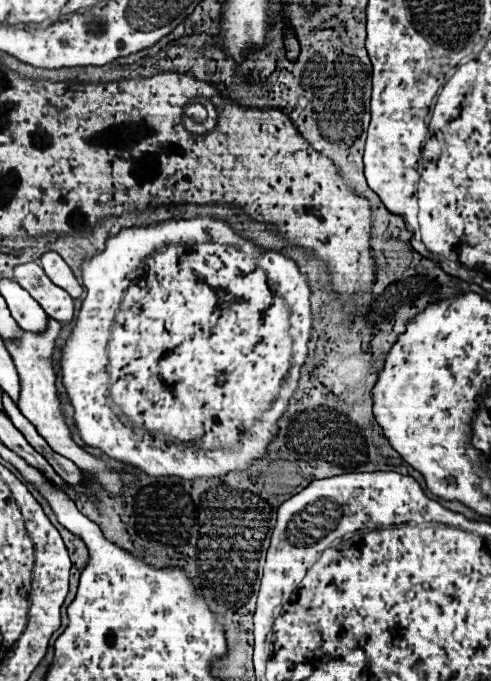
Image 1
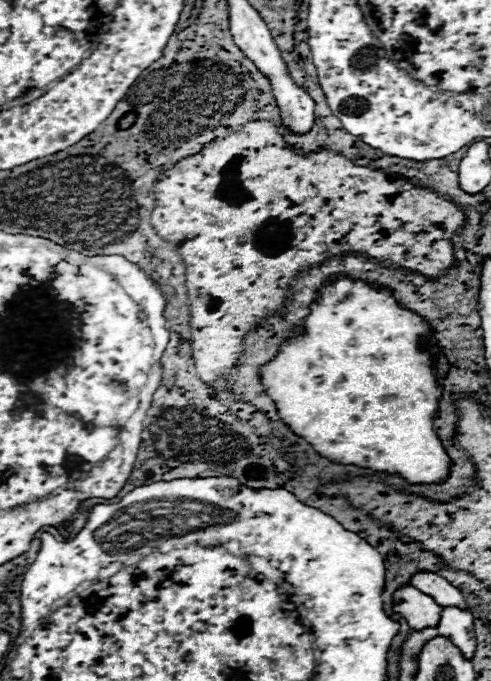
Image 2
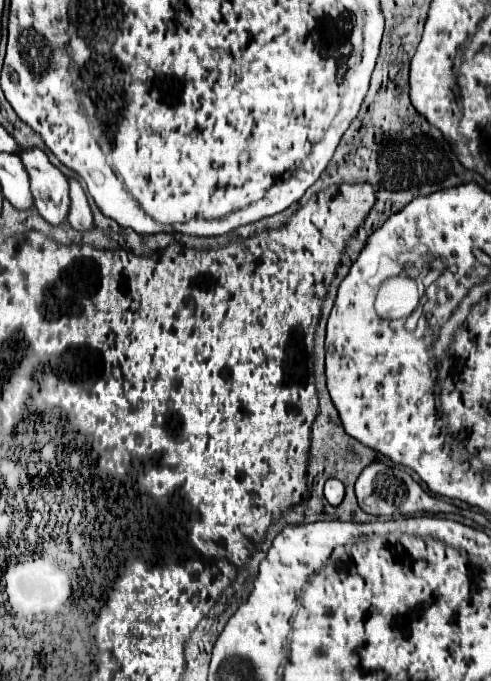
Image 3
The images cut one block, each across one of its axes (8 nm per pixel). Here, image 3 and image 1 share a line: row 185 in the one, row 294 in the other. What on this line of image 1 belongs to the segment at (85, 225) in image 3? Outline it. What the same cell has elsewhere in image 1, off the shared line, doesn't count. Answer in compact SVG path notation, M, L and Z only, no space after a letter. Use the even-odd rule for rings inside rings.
M44 252L40 258L40 266L44 268L46 276L60 286L62 290L66 290L72 298L78 298L82 294L82 286L76 282L72 270L68 268L68 264L56 254L56 252Z

